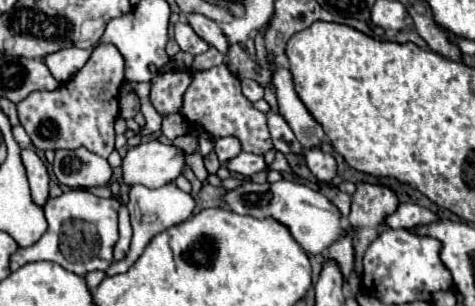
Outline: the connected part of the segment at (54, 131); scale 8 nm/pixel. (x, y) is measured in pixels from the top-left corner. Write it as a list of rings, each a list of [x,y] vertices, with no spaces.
[[[99,43],[85,67],[67,83],[61,83],[59,89],[33,91],[19,101],[19,123],[25,127],[33,145],[41,151],[85,147],[91,153],[109,157],[115,149],[113,123],[119,115],[119,89],[123,83],[123,57],[119,49],[111,43]]]

